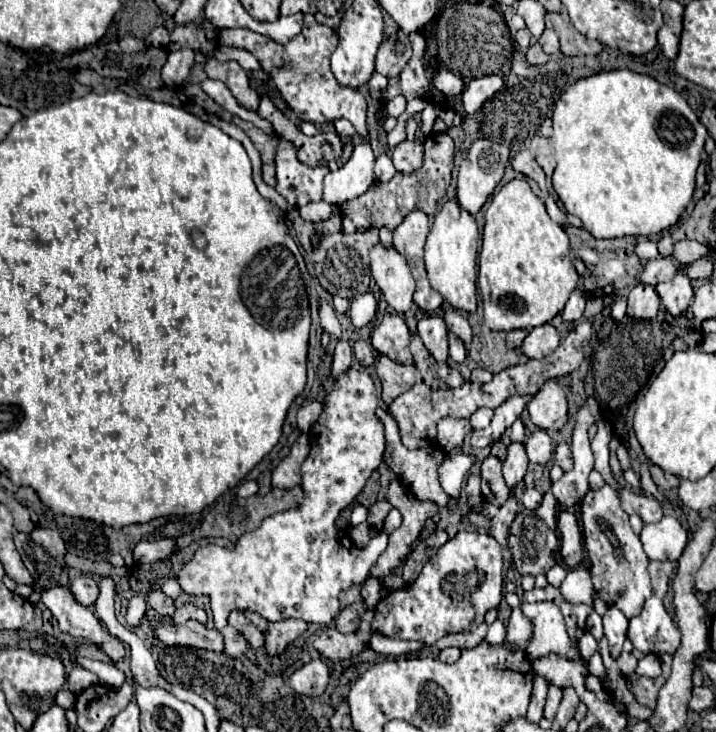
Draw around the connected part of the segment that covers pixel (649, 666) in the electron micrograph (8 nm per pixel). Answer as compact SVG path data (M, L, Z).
M651 653L645 655L639 661L635 673L637 675L643 675L643 677L659 677L661 675L661 661L659 661L659 657L657 655L651 655Z

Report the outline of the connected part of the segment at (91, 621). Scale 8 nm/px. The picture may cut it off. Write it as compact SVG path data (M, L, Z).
M67 587L47 589L41 593L41 599L57 617L61 631L95 643L115 663L125 659L125 643L113 637L87 607L79 605Z

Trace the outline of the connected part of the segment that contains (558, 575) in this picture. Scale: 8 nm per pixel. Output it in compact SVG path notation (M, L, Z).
M557 563L555 567L551 567L551 569L547 571L547 581L549 581L553 587L559 587L561 581L565 579L565 575L567 575L565 563Z

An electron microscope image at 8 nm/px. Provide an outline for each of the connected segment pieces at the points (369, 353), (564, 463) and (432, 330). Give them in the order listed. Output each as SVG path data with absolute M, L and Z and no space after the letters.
M357 339L357 341L353 343L353 351L355 351L355 357L359 359L359 363L361 363L361 365L369 367L369 365L373 365L373 363L375 363L377 353L375 353L375 349L373 349L367 341Z
M561 441L561 443L557 443L557 447L555 447L555 463L563 469L563 471L569 471L571 467L573 467L573 459L571 459L571 449L569 449L569 445L565 443L565 441Z
M429 313L419 321L419 337L437 361L447 361L447 327L439 313Z

